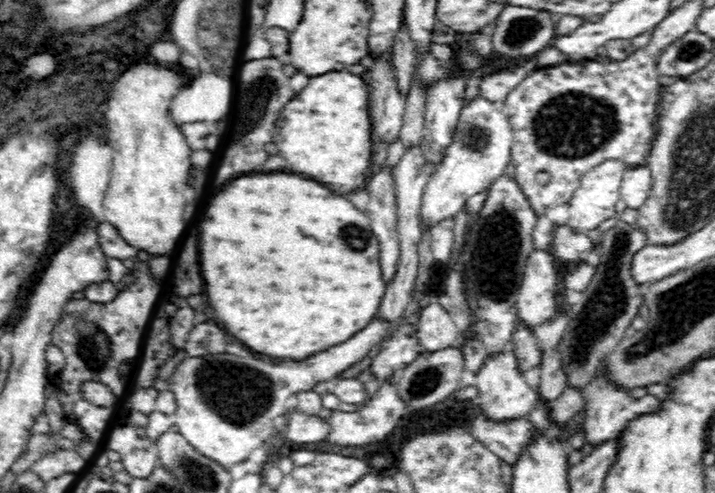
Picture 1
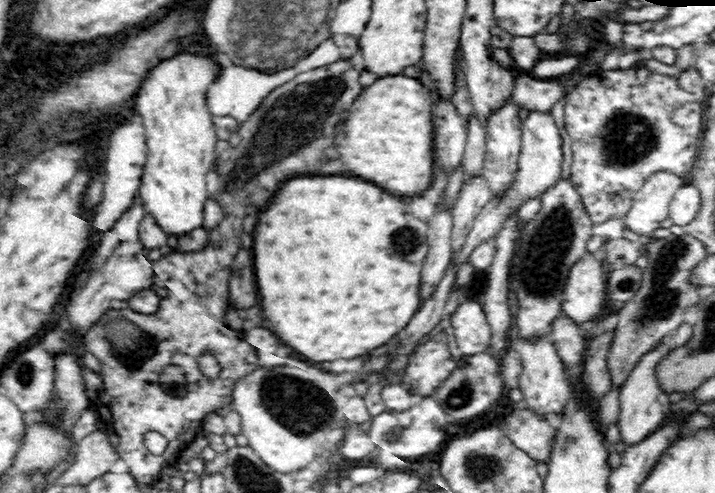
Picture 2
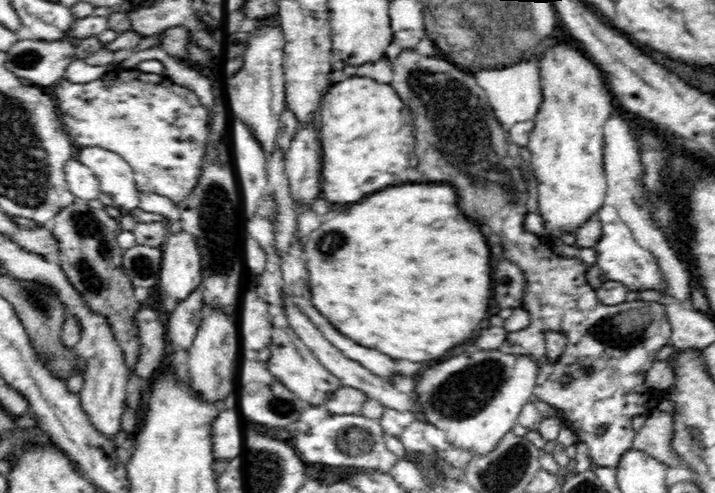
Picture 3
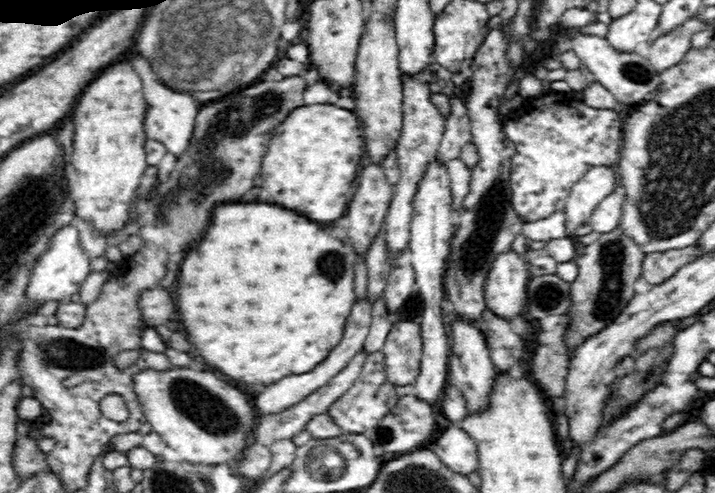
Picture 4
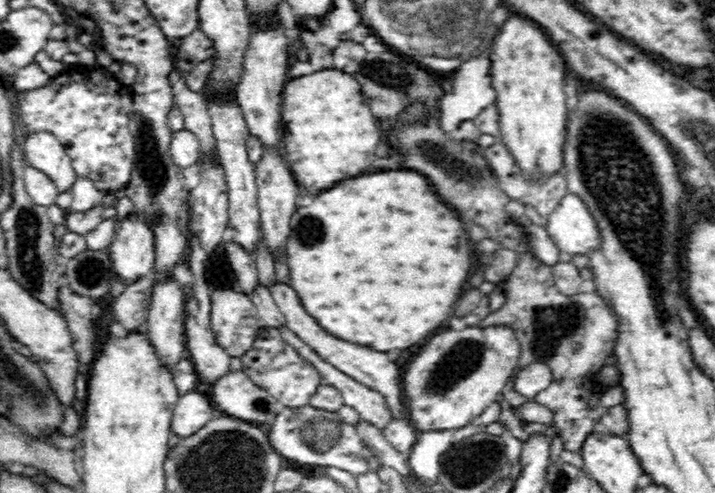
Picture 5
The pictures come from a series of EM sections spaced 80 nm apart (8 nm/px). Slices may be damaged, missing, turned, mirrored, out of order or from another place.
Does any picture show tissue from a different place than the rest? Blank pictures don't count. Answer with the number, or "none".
none

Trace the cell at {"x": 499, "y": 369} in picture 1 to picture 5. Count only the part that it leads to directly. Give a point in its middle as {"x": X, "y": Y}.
{"x": 165, "y": 324}

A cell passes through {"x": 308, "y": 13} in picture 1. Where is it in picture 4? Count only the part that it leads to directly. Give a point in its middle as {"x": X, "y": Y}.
{"x": 334, "y": 36}

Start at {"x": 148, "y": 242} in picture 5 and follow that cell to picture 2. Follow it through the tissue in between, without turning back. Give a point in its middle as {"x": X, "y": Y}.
{"x": 585, "y": 292}

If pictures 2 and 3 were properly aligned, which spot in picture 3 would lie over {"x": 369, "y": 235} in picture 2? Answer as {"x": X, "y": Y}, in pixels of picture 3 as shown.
{"x": 370, "y": 241}

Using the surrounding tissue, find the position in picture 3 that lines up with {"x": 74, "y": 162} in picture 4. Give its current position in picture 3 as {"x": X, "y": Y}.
{"x": 601, "y": 145}

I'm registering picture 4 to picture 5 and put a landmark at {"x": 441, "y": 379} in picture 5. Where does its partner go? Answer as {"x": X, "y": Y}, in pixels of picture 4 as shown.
{"x": 208, "y": 411}

